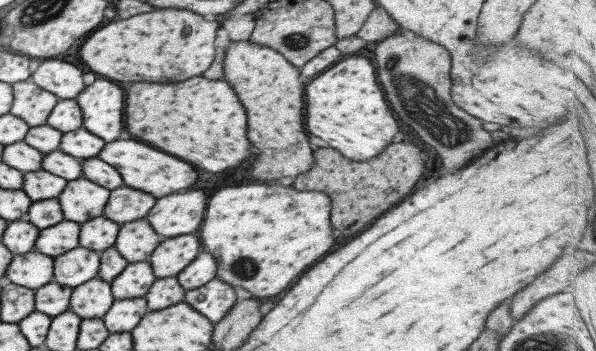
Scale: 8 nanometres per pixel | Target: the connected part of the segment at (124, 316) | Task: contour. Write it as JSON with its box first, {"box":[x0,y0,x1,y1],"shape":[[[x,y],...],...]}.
{"box":[102,297,149,334],"shape":[[[145,297],[114,299],[111,309],[102,316],[110,334],[131,332],[149,312]]]}

